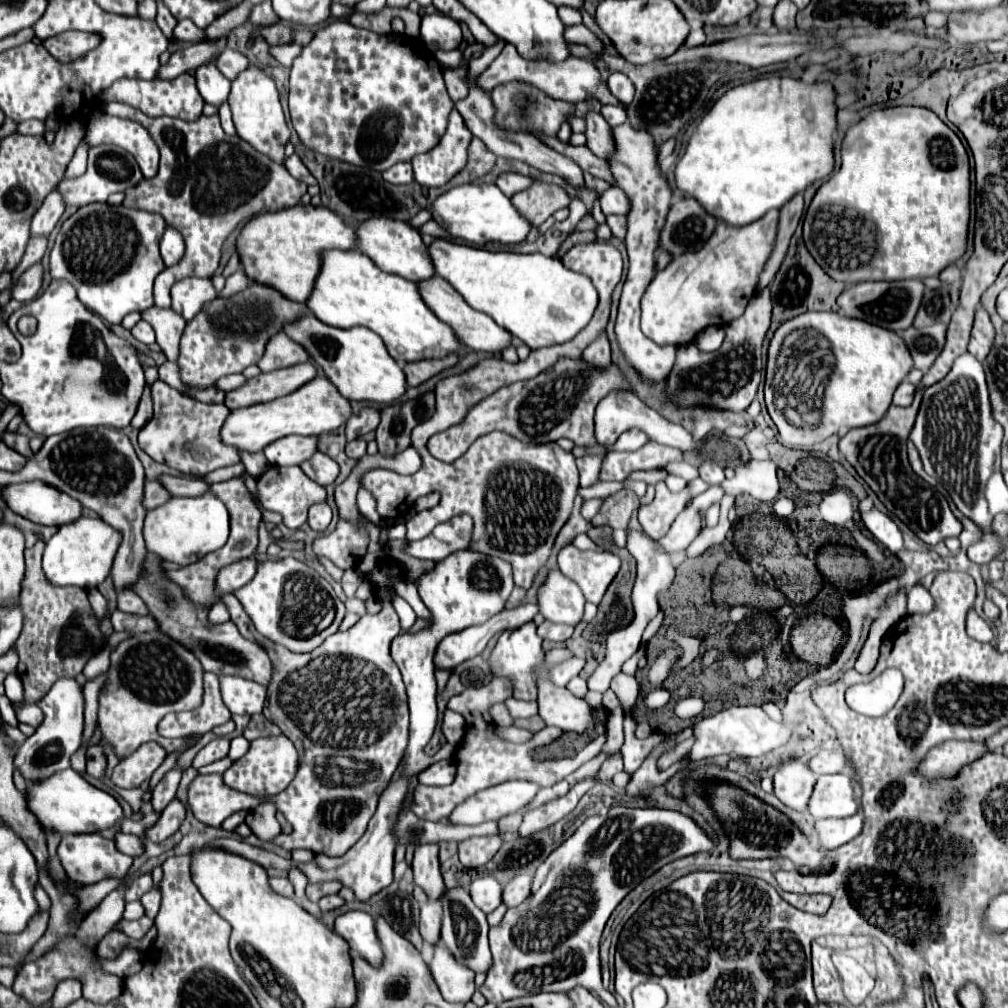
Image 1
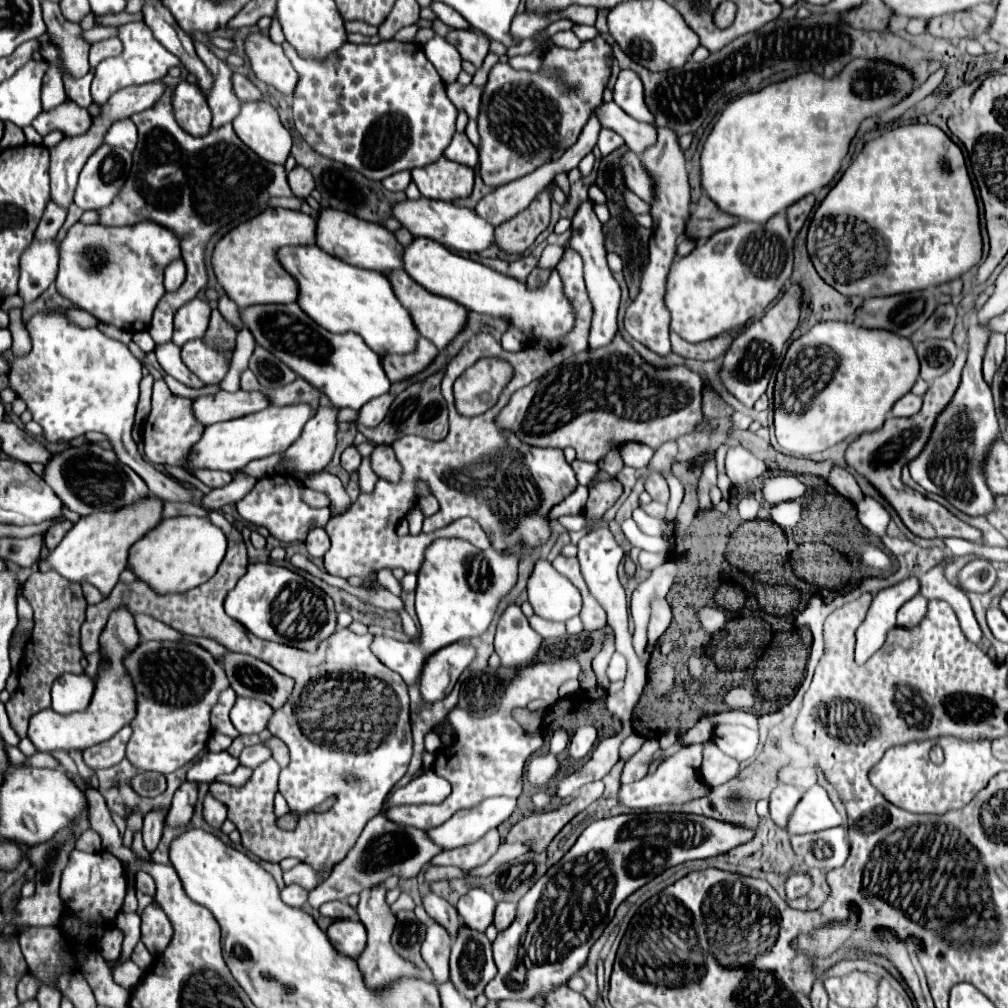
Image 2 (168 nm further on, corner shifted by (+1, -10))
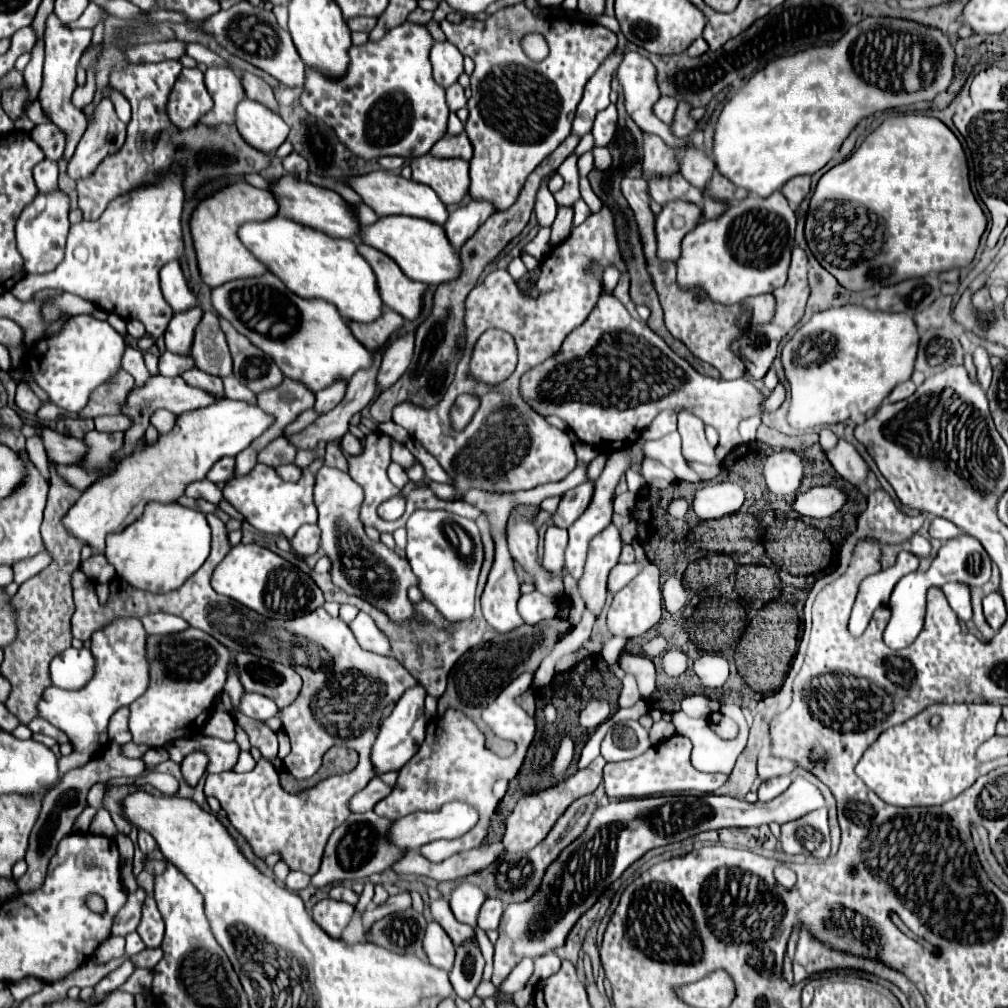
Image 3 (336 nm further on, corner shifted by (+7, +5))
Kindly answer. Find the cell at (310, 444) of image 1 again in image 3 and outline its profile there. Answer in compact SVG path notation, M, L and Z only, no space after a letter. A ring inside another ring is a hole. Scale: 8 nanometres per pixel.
M334 381L326 389L318 391L316 393L316 405L314 407L318 411L322 411L322 413L334 409L342 401L342 395L346 393L346 385L348 385L348 381Z

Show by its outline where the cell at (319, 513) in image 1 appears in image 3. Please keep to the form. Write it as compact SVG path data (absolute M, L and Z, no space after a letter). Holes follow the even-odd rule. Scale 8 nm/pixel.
M304 525L302 529L298 529L296 537L290 539L290 543L300 557L310 557L320 547L320 529L316 525Z

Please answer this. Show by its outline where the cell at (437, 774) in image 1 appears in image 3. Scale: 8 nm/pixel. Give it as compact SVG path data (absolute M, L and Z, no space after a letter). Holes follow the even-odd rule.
M374 777L362 791L358 791L358 793L350 799L348 807L350 807L352 813L372 811L374 805L376 805L380 799L384 799L390 791L392 791L392 787L388 787L386 783L382 783L382 779Z

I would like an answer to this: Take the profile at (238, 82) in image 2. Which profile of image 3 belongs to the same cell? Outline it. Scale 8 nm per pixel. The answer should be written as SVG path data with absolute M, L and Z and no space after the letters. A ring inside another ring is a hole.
M244 73L242 85L246 89L246 97L248 99L254 99L254 101L266 105L268 109L272 109L274 113L278 113L278 103L274 99L274 93L272 93L272 89L270 89L268 83L264 83L260 77L256 77L252 73Z

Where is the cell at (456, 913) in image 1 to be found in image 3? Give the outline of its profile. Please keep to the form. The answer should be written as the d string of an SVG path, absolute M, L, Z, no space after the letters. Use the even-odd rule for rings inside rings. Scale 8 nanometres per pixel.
M474 941L456 947L456 961L450 971L450 981L460 999L468 1001L470 997L474 997L474 991L482 981L482 971L484 957Z

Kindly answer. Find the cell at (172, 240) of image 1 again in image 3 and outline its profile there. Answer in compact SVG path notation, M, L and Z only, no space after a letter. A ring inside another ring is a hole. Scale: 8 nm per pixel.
M170 261L162 267L160 285L162 285L164 299L168 301L174 313L182 313L198 305L198 299L190 293L190 287L186 285L186 279L182 275L178 261Z

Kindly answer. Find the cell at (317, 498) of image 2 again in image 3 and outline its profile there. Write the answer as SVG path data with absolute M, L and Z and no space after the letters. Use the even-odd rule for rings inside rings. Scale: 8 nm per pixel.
M296 465L276 467L276 473L278 473L284 481L298 481L298 479L300 479L300 467L296 467Z

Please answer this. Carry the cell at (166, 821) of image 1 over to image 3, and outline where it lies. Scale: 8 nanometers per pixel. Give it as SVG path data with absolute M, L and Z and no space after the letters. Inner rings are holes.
M194 751L190 755L186 755L186 759L180 763L182 767L182 775L186 779L188 785L196 785L200 781L200 777L204 775L208 765L208 757L204 751ZM202 773L202 775L200 775Z

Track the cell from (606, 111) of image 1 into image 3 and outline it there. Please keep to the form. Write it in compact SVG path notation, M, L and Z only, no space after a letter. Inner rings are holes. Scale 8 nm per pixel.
M612 103L596 115L596 121L592 127L594 147L606 147L616 133L616 125L618 125L618 111L616 111L616 105Z

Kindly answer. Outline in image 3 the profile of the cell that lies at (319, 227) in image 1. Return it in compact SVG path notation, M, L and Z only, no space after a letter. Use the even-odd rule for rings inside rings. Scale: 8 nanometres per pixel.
M246 181L230 183L228 187L218 189L216 193L204 197L190 217L190 233L196 249L200 279L210 285L222 285L226 281L242 279L242 277L256 277L266 273L266 267L258 263L258 259L238 241L238 227L246 221L266 221L278 213L278 203L274 201L272 193L266 189L256 189Z

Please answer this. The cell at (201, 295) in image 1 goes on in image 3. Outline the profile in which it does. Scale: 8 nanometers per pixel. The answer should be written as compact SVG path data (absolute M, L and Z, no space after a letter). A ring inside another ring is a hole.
M194 307L186 313L178 313L172 317L168 329L166 329L166 349L178 355L190 355L194 331L202 319L202 309Z

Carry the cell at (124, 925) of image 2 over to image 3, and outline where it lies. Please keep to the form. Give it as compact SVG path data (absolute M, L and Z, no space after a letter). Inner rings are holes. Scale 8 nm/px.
M108 937L100 949L94 953L94 961L96 965L102 965L106 961L124 957L124 937Z

